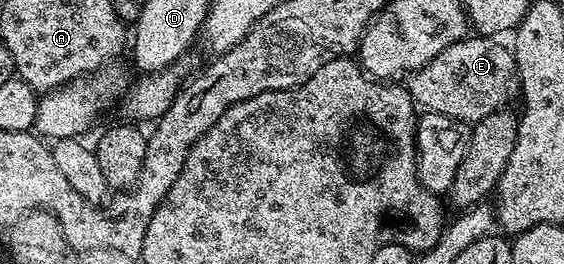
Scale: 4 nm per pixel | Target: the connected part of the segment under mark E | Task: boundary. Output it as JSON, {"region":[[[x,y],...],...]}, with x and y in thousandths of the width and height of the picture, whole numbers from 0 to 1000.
{"region":[[[849,129],[832,133],[828,144],[805,159],[784,189],[766,223],[754,258],[745,258],[729,277],[727,311],[720,330],[729,356],[732,383],[752,424],[775,424],[791,432],[791,447],[805,447],[824,477],[846,470],[855,447],[888,420],[906,356],[908,333],[917,330],[918,292],[915,284],[915,216],[906,193],[901,197],[887,170],[888,155],[879,144],[867,144]]]}

